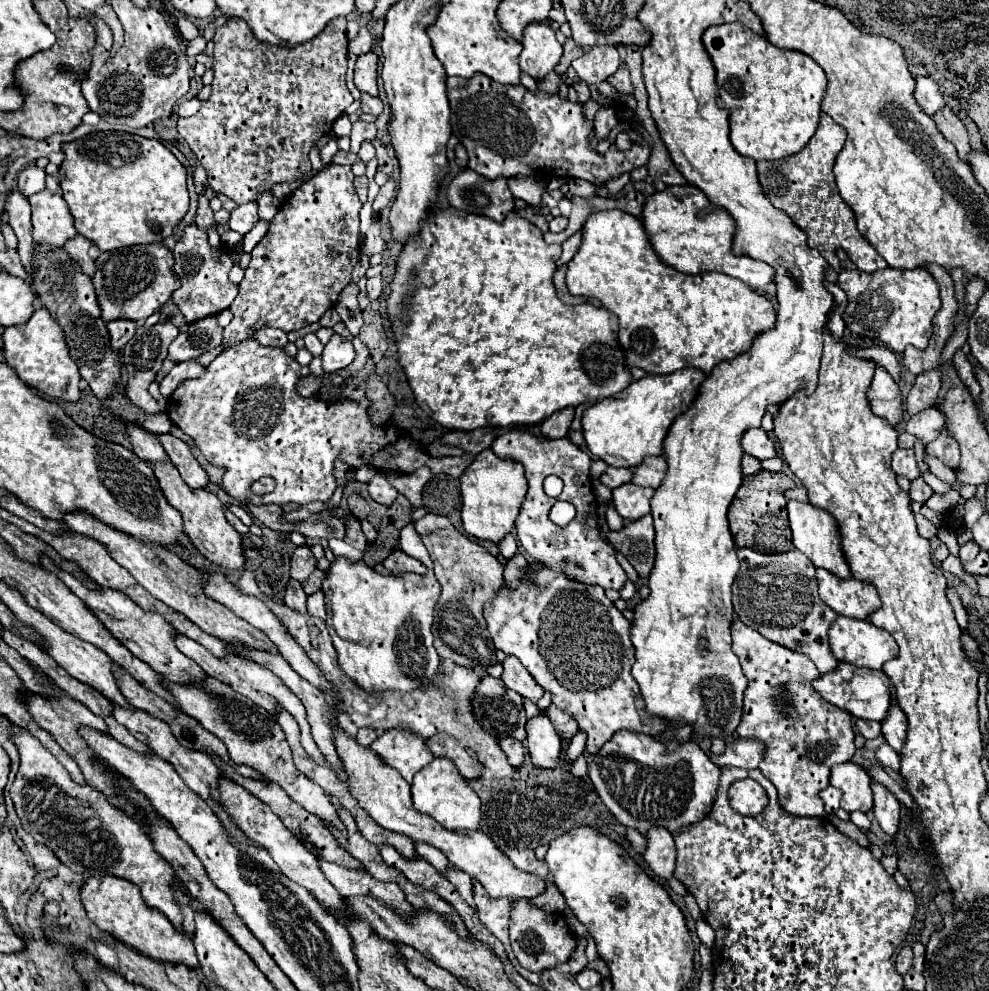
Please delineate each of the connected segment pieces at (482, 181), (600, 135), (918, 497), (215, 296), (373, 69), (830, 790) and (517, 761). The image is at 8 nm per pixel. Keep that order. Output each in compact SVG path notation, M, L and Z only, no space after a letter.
M470 168L448 184L448 200L458 210L482 214L496 222L502 222L514 210L514 196L504 178L488 180Z
M602 106L596 116L594 116L594 134L596 134L596 140L606 140L612 132L612 128L616 126L616 114L614 114L614 108L612 106Z
M922 476L910 482L910 498L912 498L914 502L926 502L932 494L934 494L934 492L932 492L932 488L924 482L924 478L922 478Z
M194 224L184 228L184 234L176 242L172 252L174 252L174 260L176 260L174 272L180 278L180 288L172 294L172 300L188 322L196 322L200 318L214 316L232 304L232 300L238 294L238 286L234 282L230 282L230 278L228 278L228 272L234 266L234 262L224 248L218 248L218 250L210 248L208 236L204 230L196 228Z
M366 52L356 60L354 66L354 84L360 92L368 92L370 96L378 96L378 56L374 52Z
M828 786L826 790L820 792L820 798L824 800L826 804L826 814L834 814L838 808L840 808L840 798L842 798L842 792L834 786Z
M504 738L504 740L500 740L500 748L504 750L504 754L508 756L508 762L514 768L518 768L524 762L524 744L520 740Z

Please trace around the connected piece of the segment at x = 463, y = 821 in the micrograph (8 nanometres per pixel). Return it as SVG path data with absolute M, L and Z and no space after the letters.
M434 758L426 768L422 768L412 782L412 802L422 814L432 816L446 830L478 830L482 820L482 804L478 794L460 776L456 766L446 758Z

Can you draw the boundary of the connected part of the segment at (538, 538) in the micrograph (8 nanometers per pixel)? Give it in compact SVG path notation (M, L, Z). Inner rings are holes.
M508 430L508 432L500 434L494 440L492 450L500 458L518 460L526 470L528 494L526 494L522 512L516 520L516 536L518 536L518 542L522 544L522 548L528 552L528 556L532 556L536 562L540 562L552 570L564 572L568 578L572 578L576 582L598 584L602 588L620 590L626 582L626 572L618 564L612 546L608 546L600 538L600 532L596 526L598 504L596 504L592 478L590 478L592 458L586 452L582 452L576 444L572 444L568 438L560 438L560 440L534 438L526 432L518 432L518 430ZM548 474L556 474L564 482L564 490L558 498L546 496L546 492L542 488L544 478ZM558 500L568 500L570 504L576 506L576 518L564 528L552 524L552 520L548 518L548 510Z

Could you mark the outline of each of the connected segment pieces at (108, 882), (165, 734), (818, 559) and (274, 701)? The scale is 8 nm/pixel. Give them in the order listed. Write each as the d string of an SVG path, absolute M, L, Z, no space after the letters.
M116 876L88 878L82 884L82 904L86 908L86 914L96 922L100 930L110 932L116 940L142 952L144 956L170 964L184 964L188 968L198 968L198 958L192 940L180 934L160 910L148 908L136 884L120 880Z
M112 704L112 716L114 716L122 726L126 726L128 732L130 732L132 736L136 736L136 740L144 742L144 744L146 744L148 748L152 748L158 756L162 756L164 760L168 760L168 762L176 768L176 772L182 776L182 780L186 782L186 786L188 786L190 790L194 790L194 792L196 792L200 798L204 798L204 800L214 800L214 802L218 802L216 780L218 780L218 776L220 776L220 770L214 766L214 762L212 762L212 758L210 758L208 754L184 748L184 746L176 740L176 736L172 734L172 730L170 730L170 726L168 726L166 722L162 722L160 718L150 716L148 712L144 712L144 710L140 710L140 708L120 708L120 704L118 704L118 706Z
M788 500L786 510L788 510L788 518L790 518L794 546L802 554L806 554L814 562L814 566L826 568L840 578L850 578L848 562L844 560L844 552L840 552L840 528L836 528L836 520L832 520L832 516L828 516L828 512L824 512L824 508L816 508L810 502Z
M176 634L176 636L174 636L174 642L176 642L176 646L180 648L180 652L184 652L188 658L192 658L206 674L210 674L210 676L214 676L214 678L218 678L218 680L230 684L236 692L240 692L242 696L250 698L254 704L266 708L268 714L274 716L278 704L280 704L284 710L288 710L288 712L296 718L296 722L300 724L300 734L302 734L302 746L304 746L304 750L306 750L318 764L328 766L326 758L320 756L320 750L316 748L316 744L314 744L314 740L312 740L312 736L310 736L310 724L308 724L308 720L306 720L306 710L304 710L304 706L302 706L300 700L296 700L296 696L278 680L278 676L272 676L272 672L268 672L266 668L260 668L260 664L252 664L252 660L240 660L240 656L236 656L236 654L228 654L228 656L224 656L224 658L216 658L216 656L210 654L204 646L200 646L198 642L186 638L184 634Z

